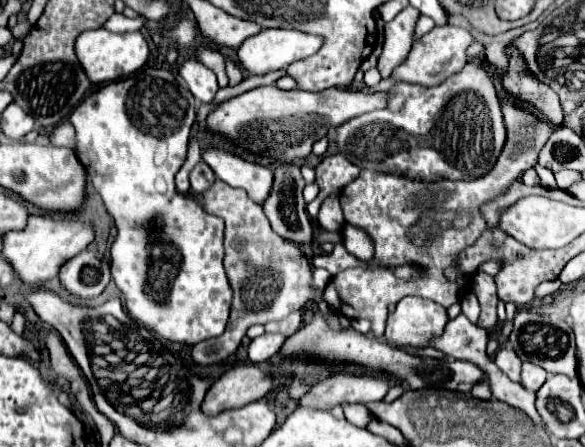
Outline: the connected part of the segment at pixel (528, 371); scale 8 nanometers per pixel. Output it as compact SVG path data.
M523 363L523 369L521 369L521 385L527 389L527 391L537 391L547 379L547 371L541 369L539 365L533 365L533 363Z

